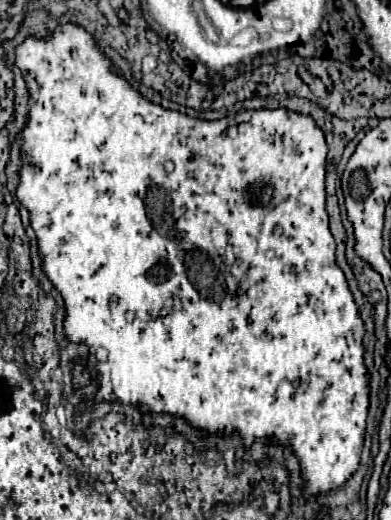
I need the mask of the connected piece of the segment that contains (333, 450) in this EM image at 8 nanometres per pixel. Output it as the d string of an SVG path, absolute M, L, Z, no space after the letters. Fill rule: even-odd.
M74 24L60 26L52 40L28 38L16 48L16 66L26 74L30 90L30 122L22 132L24 164L16 196L30 212L30 222L44 258L44 272L64 298L64 330L68 340L86 342L90 350L96 352L94 358L100 382L96 400L116 396L124 404L140 404L142 410L184 416L194 428L204 428L208 432L238 430L244 444L252 444L262 438L286 442L300 458L306 494L342 486L360 464L370 388L362 362L364 324L358 316L358 306L354 304L346 278L336 266L336 242L328 228L324 192L328 146L322 130L310 116L286 110L254 110L250 112L250 120L238 126L228 126L226 118L206 122L174 110L164 110L162 106L144 100L124 78L114 74L108 58L96 50L92 36ZM170 160L174 168L172 172L166 172L164 164ZM146 202L170 204L166 204L168 210L164 206L158 210L156 206L148 208Z

